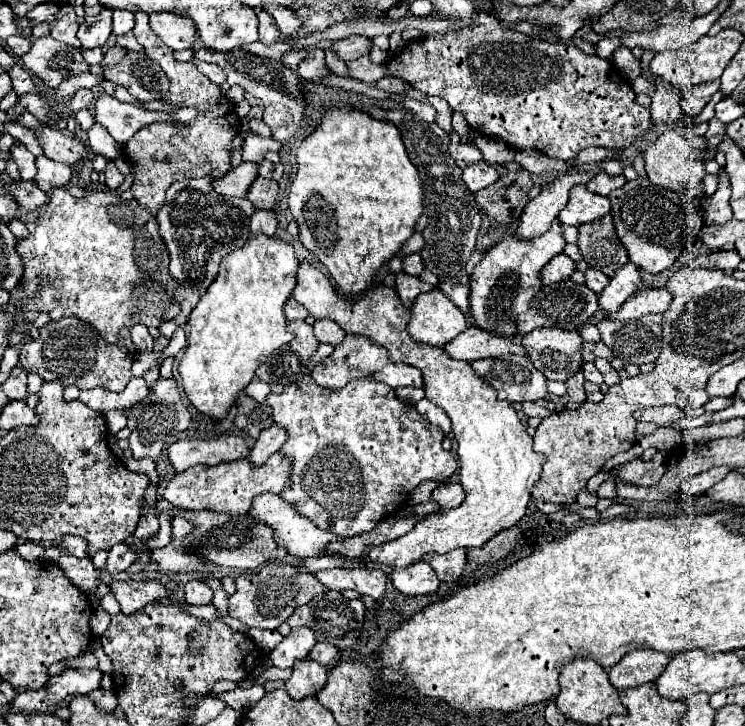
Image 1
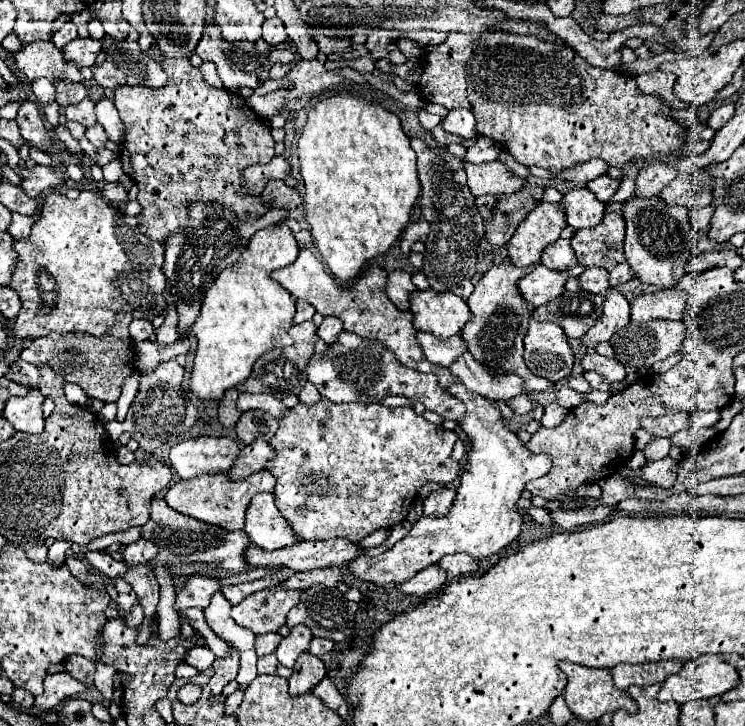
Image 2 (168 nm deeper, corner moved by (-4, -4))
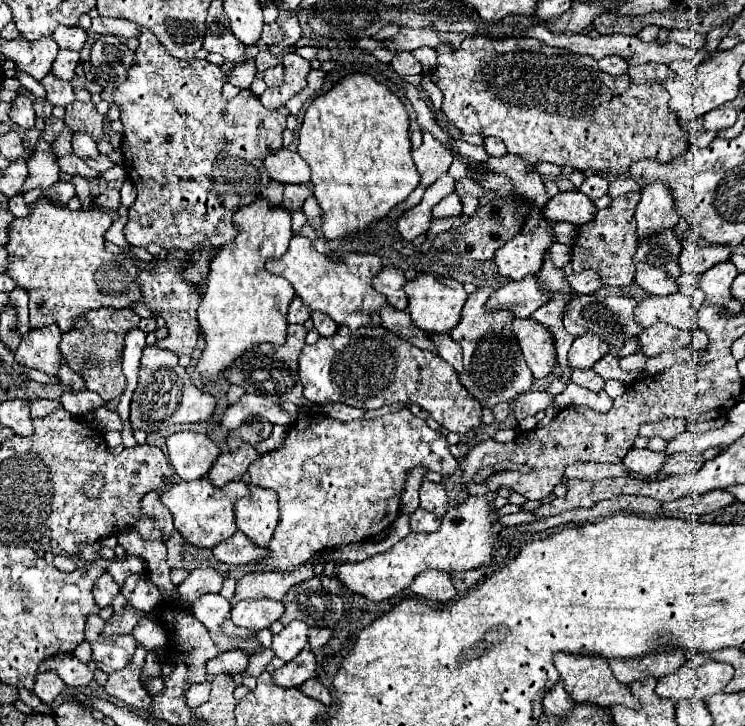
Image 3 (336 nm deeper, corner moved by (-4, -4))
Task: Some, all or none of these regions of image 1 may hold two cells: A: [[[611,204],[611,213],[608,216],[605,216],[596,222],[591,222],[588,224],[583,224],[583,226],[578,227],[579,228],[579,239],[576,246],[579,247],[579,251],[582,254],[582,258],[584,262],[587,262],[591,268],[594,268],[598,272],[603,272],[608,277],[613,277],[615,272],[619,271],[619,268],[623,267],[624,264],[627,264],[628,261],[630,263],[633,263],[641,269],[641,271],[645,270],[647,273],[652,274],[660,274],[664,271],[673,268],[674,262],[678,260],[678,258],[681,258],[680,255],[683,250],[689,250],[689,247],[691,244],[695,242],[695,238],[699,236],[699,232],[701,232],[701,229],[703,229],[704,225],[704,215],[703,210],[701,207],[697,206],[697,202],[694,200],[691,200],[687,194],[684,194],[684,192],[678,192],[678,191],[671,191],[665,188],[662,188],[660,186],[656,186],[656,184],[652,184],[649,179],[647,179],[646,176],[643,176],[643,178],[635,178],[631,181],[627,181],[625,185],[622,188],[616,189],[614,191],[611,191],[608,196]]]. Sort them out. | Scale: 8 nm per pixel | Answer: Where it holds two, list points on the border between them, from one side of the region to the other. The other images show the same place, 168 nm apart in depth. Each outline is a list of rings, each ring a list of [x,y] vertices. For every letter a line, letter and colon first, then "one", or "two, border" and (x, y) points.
A: two, border (610, 215), (616, 235), (626, 249), (629, 260)

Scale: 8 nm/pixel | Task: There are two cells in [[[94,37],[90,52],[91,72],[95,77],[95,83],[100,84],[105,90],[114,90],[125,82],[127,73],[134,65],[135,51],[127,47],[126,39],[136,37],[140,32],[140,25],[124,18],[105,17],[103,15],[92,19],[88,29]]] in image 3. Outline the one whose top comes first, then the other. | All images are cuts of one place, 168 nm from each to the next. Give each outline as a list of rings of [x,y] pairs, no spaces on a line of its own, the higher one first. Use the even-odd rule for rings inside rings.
[[[100,15],[92,19],[92,24],[88,32],[91,36],[113,35],[126,40],[139,35],[140,25],[124,18],[105,17]]]
[[[94,35],[94,44],[90,52],[91,72],[95,83],[100,84],[105,90],[114,90],[125,82],[127,73],[134,65],[135,51],[127,47],[126,41],[113,35]]]

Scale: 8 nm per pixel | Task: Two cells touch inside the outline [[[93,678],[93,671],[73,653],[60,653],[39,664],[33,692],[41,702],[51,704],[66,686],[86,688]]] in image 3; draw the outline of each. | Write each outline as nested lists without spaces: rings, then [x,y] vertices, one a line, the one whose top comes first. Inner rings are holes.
[[[60,653],[40,663],[38,673],[53,671],[66,686],[86,688],[93,680],[93,671],[87,664],[77,660],[73,653]]]
[[[46,671],[37,673],[33,692],[45,704],[51,704],[63,692],[66,684],[59,679],[56,672]]]

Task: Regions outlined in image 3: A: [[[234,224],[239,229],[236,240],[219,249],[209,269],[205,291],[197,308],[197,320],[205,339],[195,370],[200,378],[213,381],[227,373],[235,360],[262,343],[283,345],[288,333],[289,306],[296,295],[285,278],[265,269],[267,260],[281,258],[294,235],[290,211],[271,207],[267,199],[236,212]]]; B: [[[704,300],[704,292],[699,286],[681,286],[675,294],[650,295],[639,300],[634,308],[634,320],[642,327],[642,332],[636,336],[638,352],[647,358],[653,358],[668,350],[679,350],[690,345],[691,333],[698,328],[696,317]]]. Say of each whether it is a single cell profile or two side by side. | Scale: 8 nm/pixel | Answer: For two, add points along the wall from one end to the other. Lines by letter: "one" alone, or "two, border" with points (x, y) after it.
A: one
B: two, border (642, 328), (663, 320), (681, 329), (689, 329), (691, 331)

